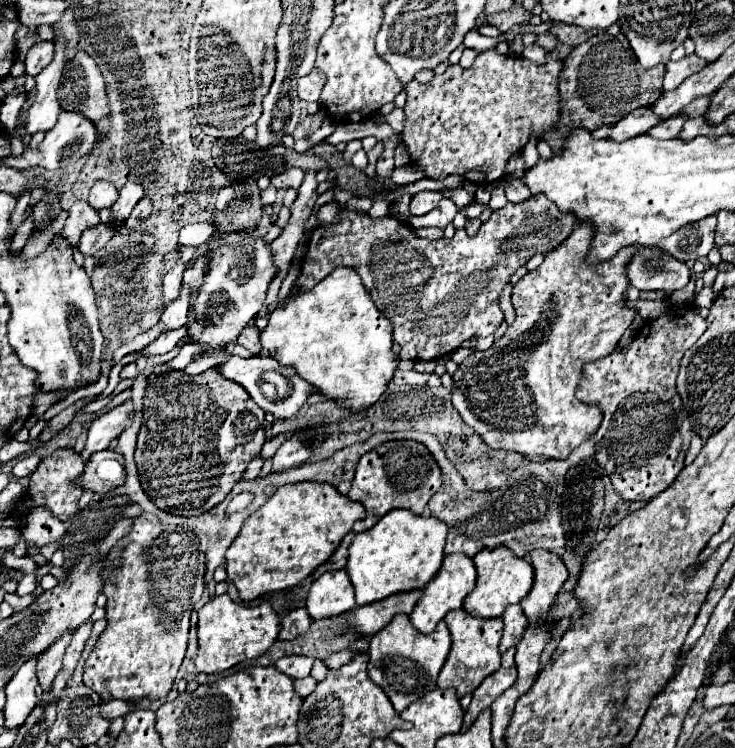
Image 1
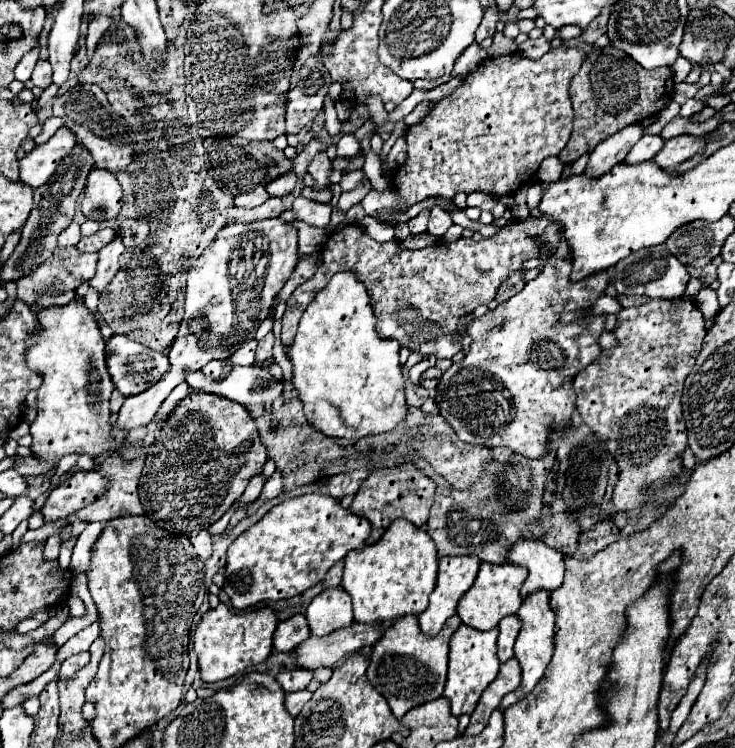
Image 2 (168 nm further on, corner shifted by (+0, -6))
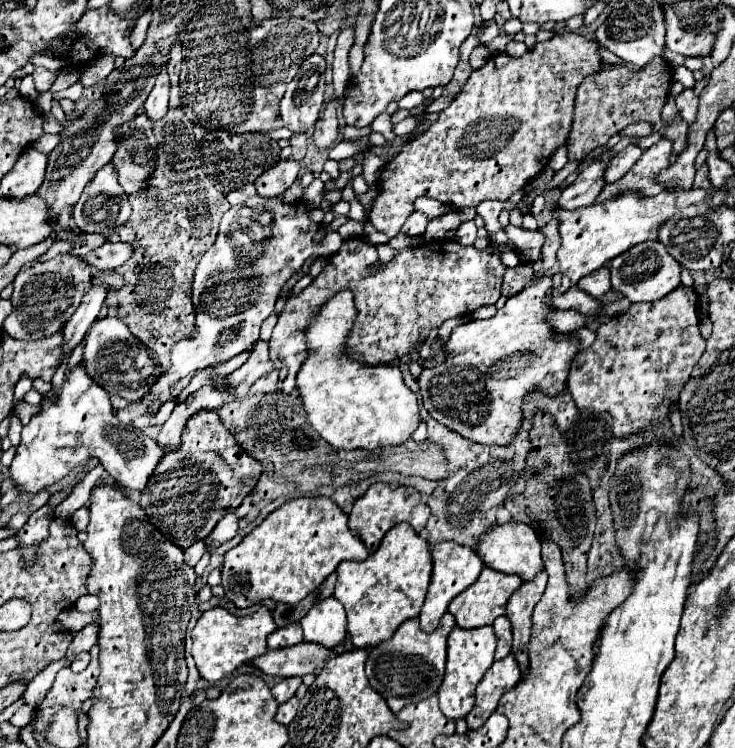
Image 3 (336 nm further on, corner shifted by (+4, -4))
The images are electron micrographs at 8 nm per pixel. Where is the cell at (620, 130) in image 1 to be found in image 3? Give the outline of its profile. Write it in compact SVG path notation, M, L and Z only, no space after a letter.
M605 152L605 154L601 154L601 160L591 162L589 168L585 168L575 178L575 182L569 184L561 192L561 198L557 200L557 208L575 210L575 208L581 208L581 206L591 206L595 202L595 198L599 196L601 188L605 186L603 172L605 172L609 160L611 160L611 152Z

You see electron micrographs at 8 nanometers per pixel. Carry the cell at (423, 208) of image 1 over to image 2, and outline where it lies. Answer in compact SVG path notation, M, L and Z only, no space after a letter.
M421 210L415 218L409 220L409 230L411 234L421 234L427 230L427 222L429 222L429 210Z

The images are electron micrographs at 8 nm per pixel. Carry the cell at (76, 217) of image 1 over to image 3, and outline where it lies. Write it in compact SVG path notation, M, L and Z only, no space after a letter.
M105 242L101 248L95 248L95 252L89 252L85 256L85 262L99 270L109 270L109 268L123 266L131 256L133 256L131 244L107 244Z

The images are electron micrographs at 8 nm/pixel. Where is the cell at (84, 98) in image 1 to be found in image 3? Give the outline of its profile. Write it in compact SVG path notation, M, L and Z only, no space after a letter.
M137 116L131 124L125 124L123 132L125 136L119 140L119 152L113 156L113 164L119 172L119 184L125 188L125 192L141 194L157 166L157 138L149 118L145 116Z

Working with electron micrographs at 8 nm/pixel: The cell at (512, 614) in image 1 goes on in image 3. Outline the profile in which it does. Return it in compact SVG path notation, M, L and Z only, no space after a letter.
M499 616L493 622L495 628L495 636L497 636L497 652L495 652L495 660L505 658L511 652L511 624L507 620L507 616Z

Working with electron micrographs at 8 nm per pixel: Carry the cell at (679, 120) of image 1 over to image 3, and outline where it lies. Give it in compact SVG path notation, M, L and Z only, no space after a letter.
M627 146L625 150L621 150L605 168L605 182L611 184L611 182L617 182L623 174L627 174L627 170L639 160L639 156L643 154L641 148L637 146Z

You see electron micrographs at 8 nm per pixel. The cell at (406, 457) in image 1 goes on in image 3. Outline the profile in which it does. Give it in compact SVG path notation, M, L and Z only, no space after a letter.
M373 484L365 492L365 496L355 502L355 506L349 514L349 528L357 538L361 538L361 542L367 546L369 552L375 552L379 548L385 532L391 530L395 524L407 522L415 528L415 532L421 532L425 528L427 520L429 520L429 508L417 490L405 488L405 486L391 490L387 484Z

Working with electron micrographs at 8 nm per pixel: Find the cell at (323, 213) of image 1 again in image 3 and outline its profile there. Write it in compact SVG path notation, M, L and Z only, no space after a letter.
M365 156L363 160L363 178L369 186L373 186L379 180L379 172L385 166L385 162L379 156Z

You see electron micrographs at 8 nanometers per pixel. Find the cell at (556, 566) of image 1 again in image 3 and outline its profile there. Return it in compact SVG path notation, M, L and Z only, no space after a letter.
M507 522L507 524L493 524L479 540L479 546L475 548L479 558L483 560L485 566L497 570L497 572L507 572L507 574L517 574L523 580L531 580L537 572L543 570L543 560L541 560L541 542L539 536L521 522Z

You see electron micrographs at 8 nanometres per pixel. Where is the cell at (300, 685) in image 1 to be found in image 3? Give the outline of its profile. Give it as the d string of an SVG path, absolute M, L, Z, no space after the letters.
M293 696L291 700L287 700L287 702L279 704L279 710L277 710L275 720L277 720L279 724L285 724L285 726L287 726L287 724L289 724L289 722L295 718L297 708L299 708L299 700Z

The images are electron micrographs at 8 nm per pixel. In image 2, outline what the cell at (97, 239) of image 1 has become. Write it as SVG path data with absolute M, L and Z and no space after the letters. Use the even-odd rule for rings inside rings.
M76 246L57 248L53 259L47 258L47 262L39 264L31 274L17 280L17 298L27 302L35 302L35 298L41 298L43 306L51 306L51 302L69 302L75 296L75 290L81 286L81 282L95 276L98 252L80 252ZM53 294L53 296L51 296Z

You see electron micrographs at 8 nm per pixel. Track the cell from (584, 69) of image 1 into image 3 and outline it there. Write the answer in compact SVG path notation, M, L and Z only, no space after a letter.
M653 58L651 64L641 72L631 72L625 66L609 64L607 68L603 68L603 72L597 72L595 76L587 76L587 82L583 82L577 90L575 120L567 140L569 160L587 158L591 150L607 144L607 140L613 134L621 132L627 124L635 124L635 122L649 122L653 126L653 132L660 133L675 144L673 146L675 154L683 152L689 124L680 115L677 115L669 125L665 125L661 118L661 110L667 102L669 86L671 86L671 66L663 58Z

